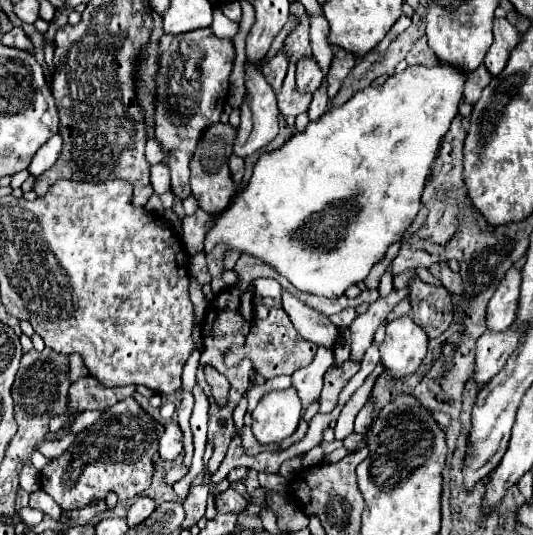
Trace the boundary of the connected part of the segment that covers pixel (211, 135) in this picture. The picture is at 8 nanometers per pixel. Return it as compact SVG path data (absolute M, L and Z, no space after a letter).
M218 122L218 124L210 126L210 130L206 130L206 134L202 134L202 142L198 144L198 150L190 162L192 194L198 200L200 208L210 216L224 212L232 204L234 194L238 190L238 186L234 184L234 180L230 176L230 168L228 168L228 158L232 156L234 138L236 138L236 130L230 124Z

